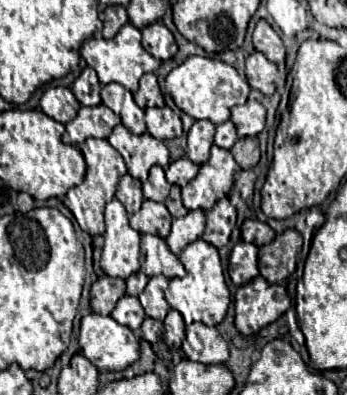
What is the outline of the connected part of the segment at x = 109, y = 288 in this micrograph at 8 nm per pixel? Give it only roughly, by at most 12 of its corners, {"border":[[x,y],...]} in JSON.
{"border":[[101,276],[91,286],[91,308],[111,314],[125,280]]}

